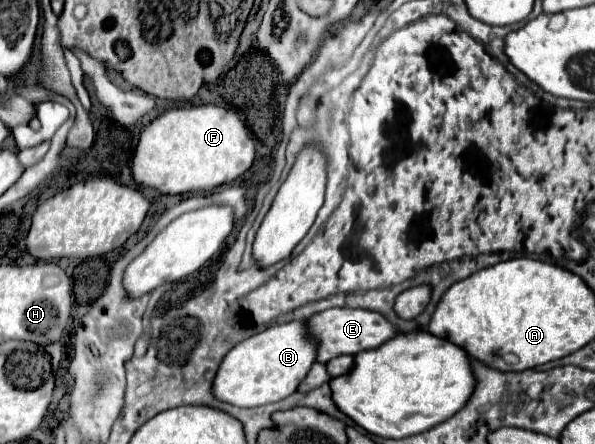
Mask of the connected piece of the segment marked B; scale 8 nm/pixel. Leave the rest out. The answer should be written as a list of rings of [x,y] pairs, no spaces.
[[[305,321],[273,325],[241,343],[237,343],[219,365],[213,381],[213,395],[235,407],[259,407],[277,403],[293,395],[315,363],[315,339],[305,331]]]

